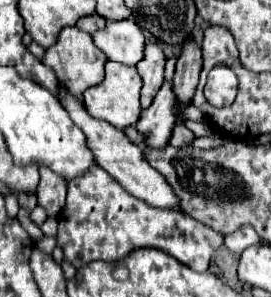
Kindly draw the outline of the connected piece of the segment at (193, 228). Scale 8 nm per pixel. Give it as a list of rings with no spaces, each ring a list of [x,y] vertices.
[[[91,167],[91,173],[83,175],[83,179],[73,179],[67,185],[67,203],[59,215],[57,247],[61,247],[63,257],[75,269],[89,265],[91,261],[117,263],[131,251],[151,247],[165,251],[193,271],[205,273],[209,271],[211,255],[221,245],[223,235],[217,231],[211,231],[187,213],[155,209],[141,199],[135,199],[101,167]]]

